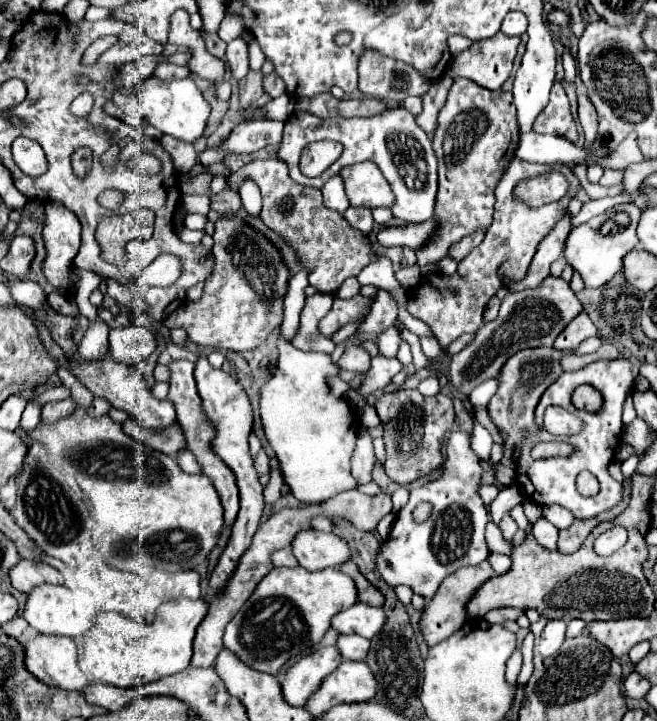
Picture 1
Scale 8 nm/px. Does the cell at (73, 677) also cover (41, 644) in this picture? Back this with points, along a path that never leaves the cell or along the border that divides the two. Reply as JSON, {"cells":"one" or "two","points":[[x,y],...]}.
{"cells":"one","points":[[60,658]]}

